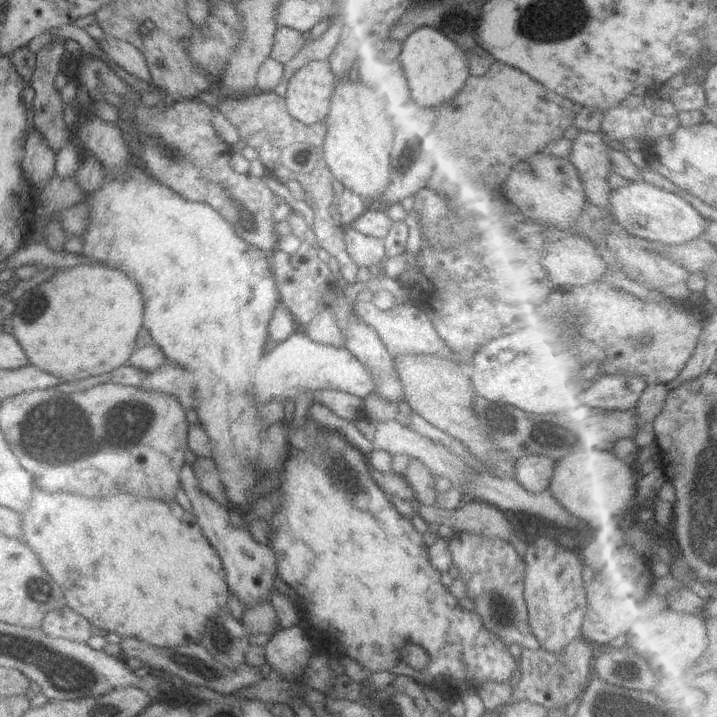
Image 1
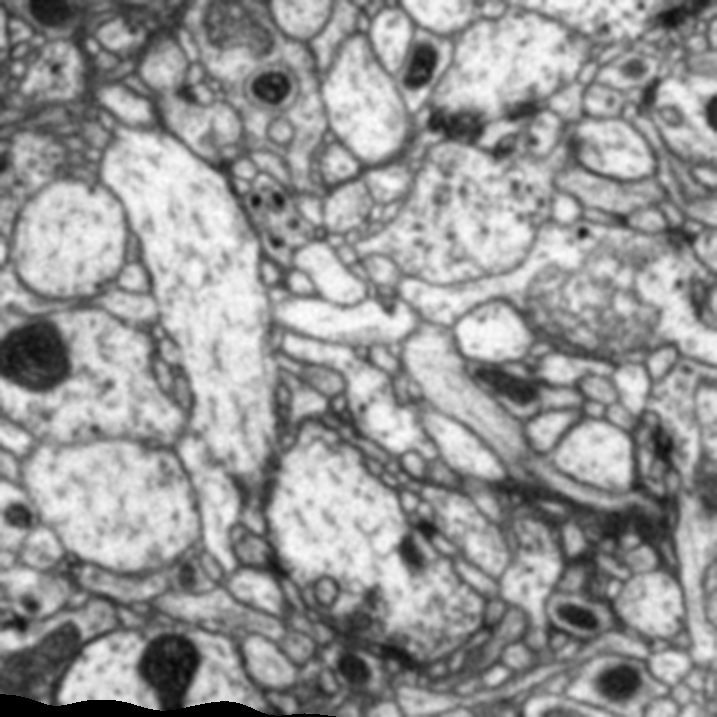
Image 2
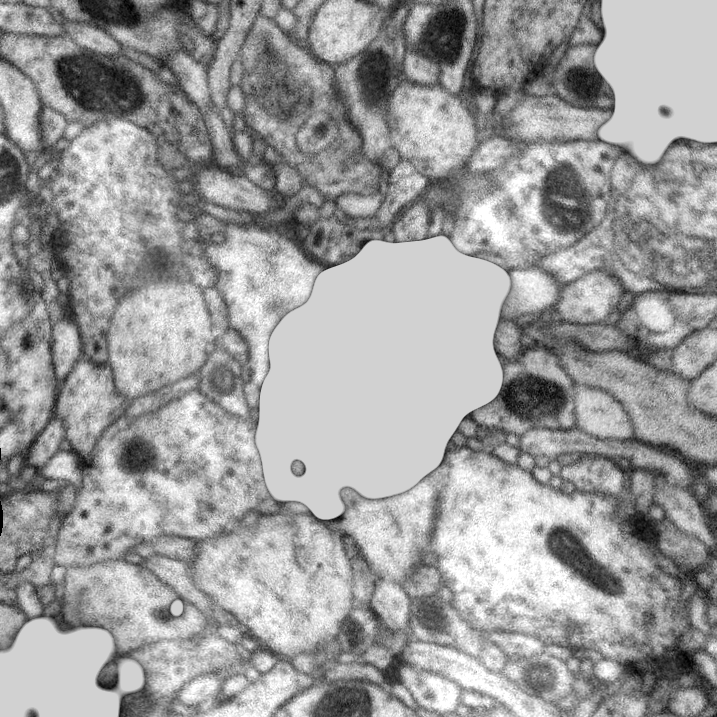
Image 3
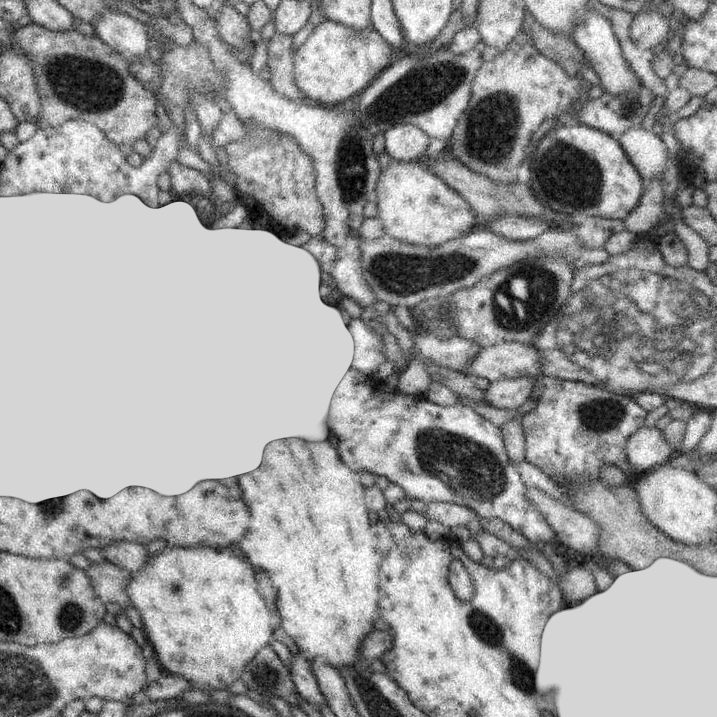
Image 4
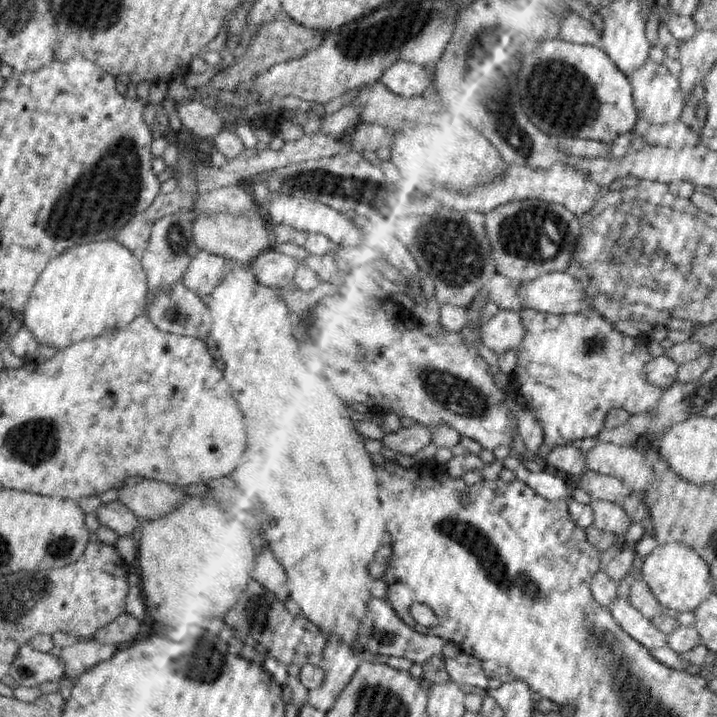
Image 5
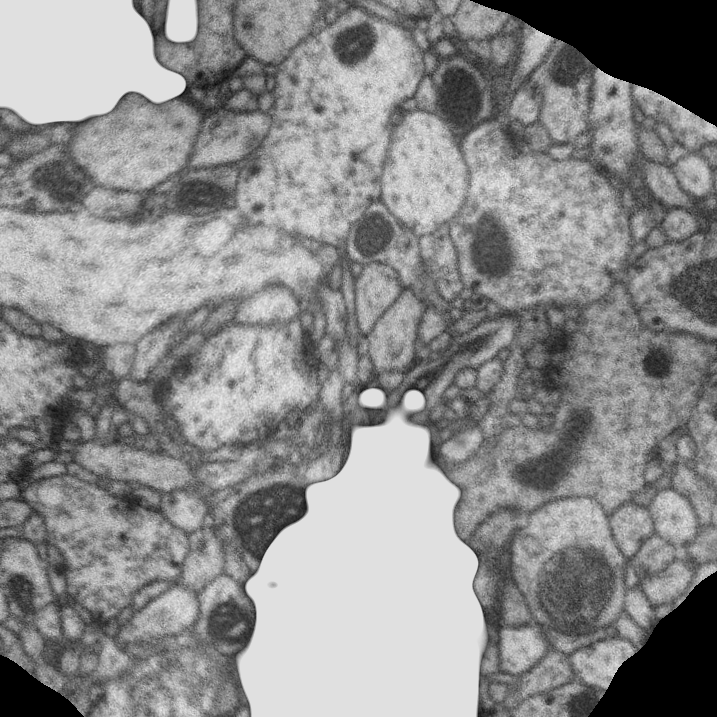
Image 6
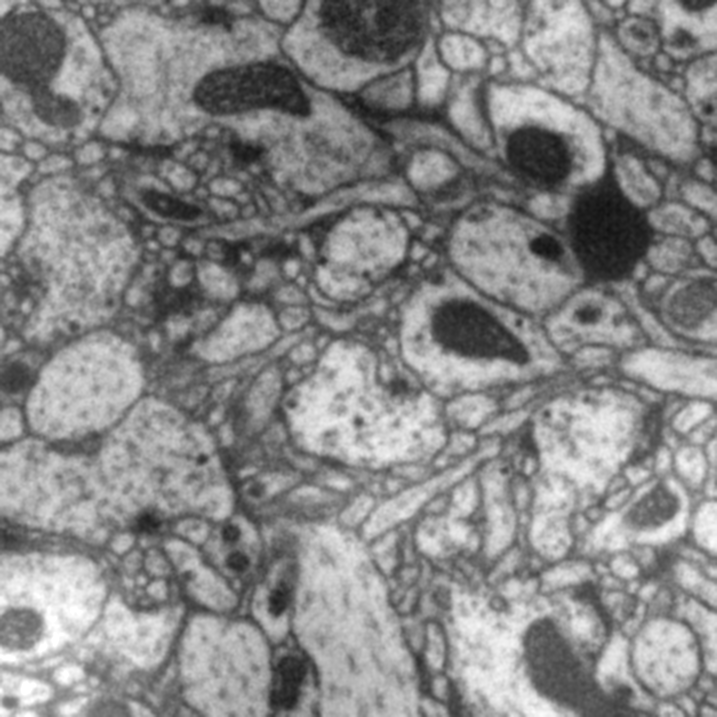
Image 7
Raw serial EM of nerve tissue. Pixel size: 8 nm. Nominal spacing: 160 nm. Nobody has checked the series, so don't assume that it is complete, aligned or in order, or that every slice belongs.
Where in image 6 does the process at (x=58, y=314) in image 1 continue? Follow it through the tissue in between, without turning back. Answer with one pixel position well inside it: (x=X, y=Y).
(x=422, y=187)

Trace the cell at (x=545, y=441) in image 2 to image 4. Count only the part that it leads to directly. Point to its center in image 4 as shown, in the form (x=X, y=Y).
(x=646, y=448)

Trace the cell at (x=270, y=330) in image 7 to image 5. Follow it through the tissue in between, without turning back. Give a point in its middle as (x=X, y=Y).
(x=205, y=271)

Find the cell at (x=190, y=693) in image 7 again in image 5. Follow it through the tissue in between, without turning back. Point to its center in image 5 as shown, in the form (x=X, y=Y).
(x=196, y=568)

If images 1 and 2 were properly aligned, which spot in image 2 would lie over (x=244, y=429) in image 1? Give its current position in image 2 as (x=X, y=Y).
(x=232, y=367)

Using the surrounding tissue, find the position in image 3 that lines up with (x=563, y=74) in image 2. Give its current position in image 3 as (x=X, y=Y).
(x=575, y=23)

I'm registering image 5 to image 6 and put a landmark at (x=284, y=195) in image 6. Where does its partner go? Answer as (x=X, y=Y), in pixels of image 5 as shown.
(x=198, y=419)

